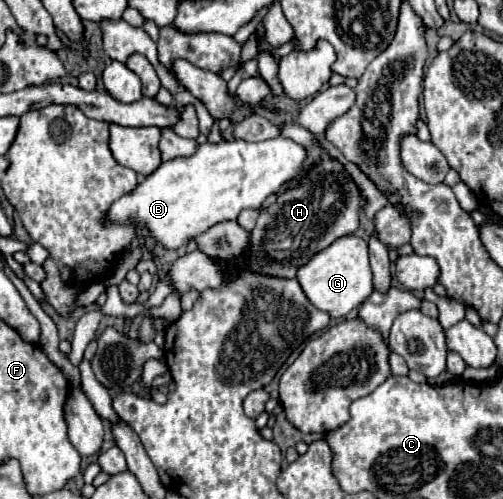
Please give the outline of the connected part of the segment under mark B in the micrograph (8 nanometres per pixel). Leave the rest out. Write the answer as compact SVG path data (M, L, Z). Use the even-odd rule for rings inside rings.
M283 136L263 142L207 142L189 158L163 162L135 190L109 206L103 224L145 228L165 250L177 250L211 226L235 220L241 210L259 208L269 194L277 194L287 180L301 172L303 160L305 148Z

